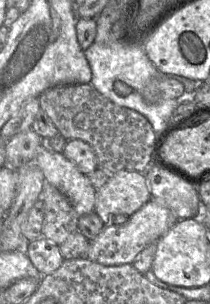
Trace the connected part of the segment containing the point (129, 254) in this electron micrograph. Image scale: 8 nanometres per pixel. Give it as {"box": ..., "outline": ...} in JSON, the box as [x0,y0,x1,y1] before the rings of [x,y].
{"box":[87,198,178,266],"outline":[[[151,198],[142,208],[121,225],[106,225],[93,240],[89,241],[87,258],[104,266],[132,264],[148,245],[158,242],[178,221],[175,214],[163,202]]]}

